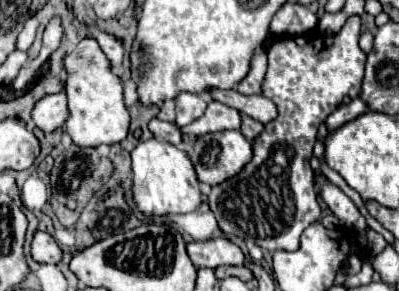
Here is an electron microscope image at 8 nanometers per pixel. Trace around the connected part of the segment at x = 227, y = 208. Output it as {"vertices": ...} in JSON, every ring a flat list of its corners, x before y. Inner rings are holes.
{"vertices":[[348,16,346,24,338,34,332,34,328,38,318,34,304,48,300,48,292,38,278,40,268,48,268,72,264,78,262,94,268,96,278,106,278,118,272,120,272,124,264,126,266,130,264,136,260,136,260,140,254,140,254,158,244,166,244,170,238,176,218,186,212,186,208,204,218,218,222,232,234,234,242,240,252,238,254,244,270,252,296,250,300,246,302,230,320,220,322,208,318,204,318,196,314,190,314,176,310,168,312,148,316,144,318,126,340,106,342,98,344,96,356,98,360,94,366,54,360,50,358,38,360,38,360,16]]}

